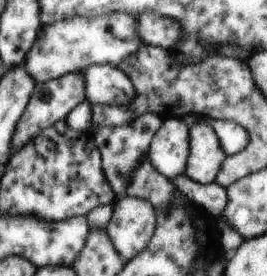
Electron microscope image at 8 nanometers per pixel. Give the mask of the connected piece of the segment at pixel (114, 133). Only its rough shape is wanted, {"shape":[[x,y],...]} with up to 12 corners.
{"shape":[[146,113],[118,128],[91,126],[117,200],[163,121]]}

